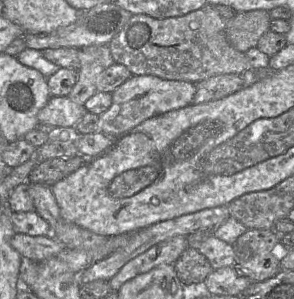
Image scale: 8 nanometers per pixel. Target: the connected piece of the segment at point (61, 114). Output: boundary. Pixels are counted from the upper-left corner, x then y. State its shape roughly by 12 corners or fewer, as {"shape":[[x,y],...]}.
{"shape":[[51,96],[41,128],[73,127],[86,112],[68,96]]}

